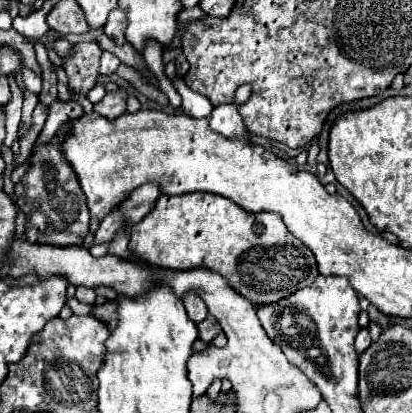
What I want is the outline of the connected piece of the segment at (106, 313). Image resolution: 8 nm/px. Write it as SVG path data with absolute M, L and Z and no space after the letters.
M107 301L103 305L95 305L91 313L97 319L101 319L103 323L107 323L109 331L113 331L117 327L117 301Z

